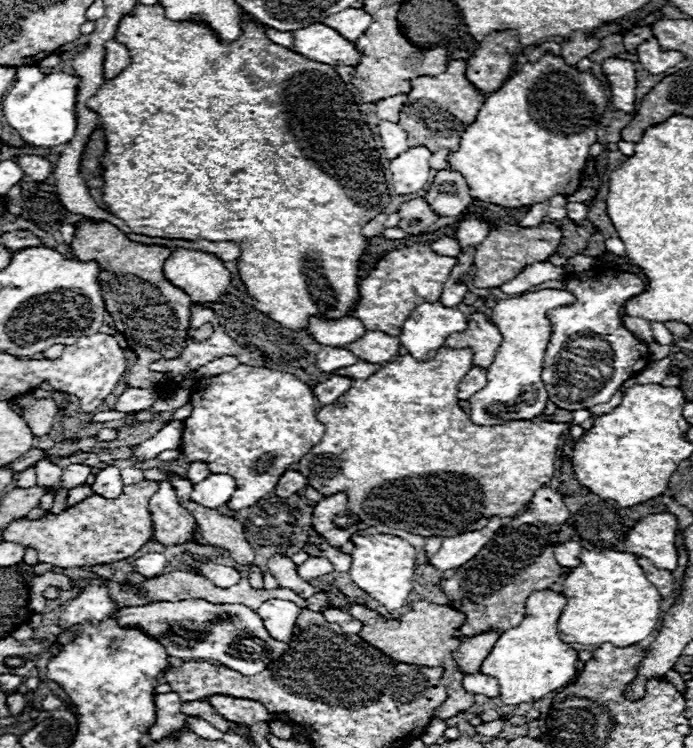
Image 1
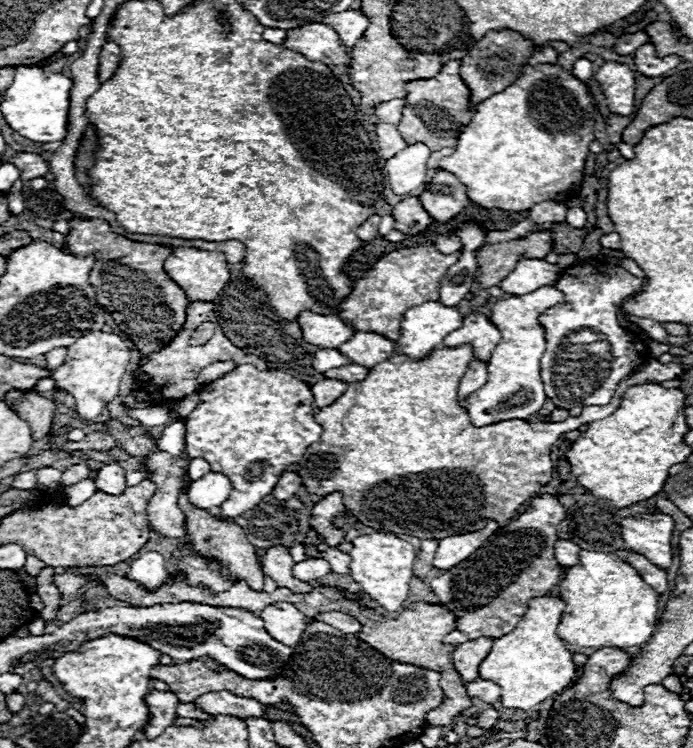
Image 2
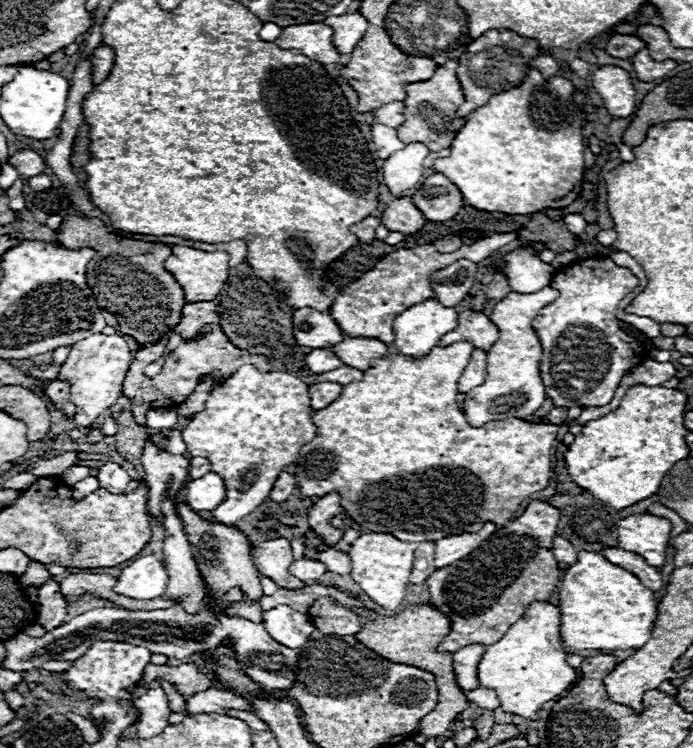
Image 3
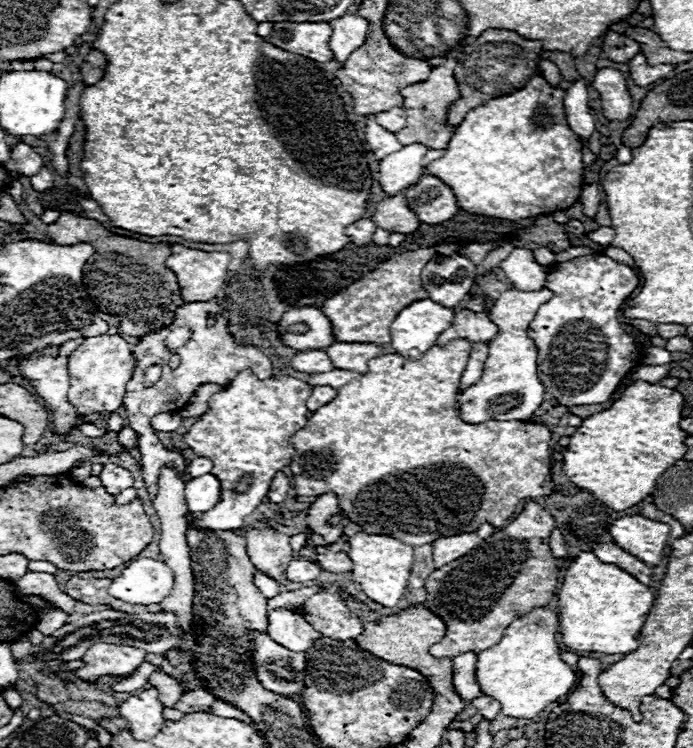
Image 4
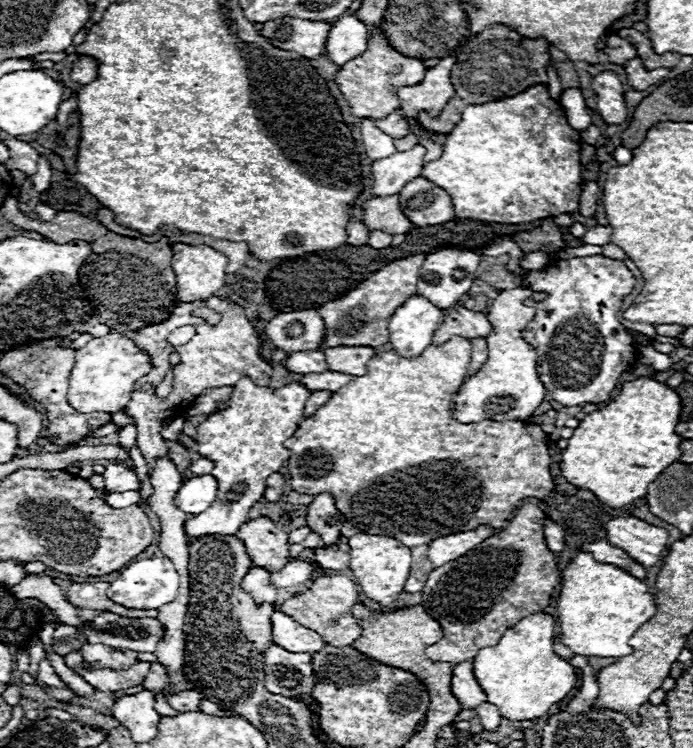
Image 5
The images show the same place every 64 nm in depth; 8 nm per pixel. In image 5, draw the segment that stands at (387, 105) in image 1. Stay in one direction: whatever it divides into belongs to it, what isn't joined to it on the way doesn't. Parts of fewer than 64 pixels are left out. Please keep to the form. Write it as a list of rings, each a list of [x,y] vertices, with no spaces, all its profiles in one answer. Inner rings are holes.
[[[400,110],[392,112],[392,114],[390,114],[388,118],[384,118],[384,120],[374,120],[374,124],[376,124],[380,130],[384,130],[386,134],[390,134],[394,140],[408,136],[408,124],[406,124],[406,120],[404,120],[404,116],[402,116]]]

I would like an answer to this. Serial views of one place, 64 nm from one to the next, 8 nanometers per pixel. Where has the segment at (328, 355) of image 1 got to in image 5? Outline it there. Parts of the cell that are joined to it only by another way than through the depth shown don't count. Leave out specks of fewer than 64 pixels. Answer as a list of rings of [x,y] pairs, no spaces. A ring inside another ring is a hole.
[[[308,350],[308,352],[294,352],[286,360],[286,368],[294,374],[312,374],[312,372],[326,372],[324,352]]]

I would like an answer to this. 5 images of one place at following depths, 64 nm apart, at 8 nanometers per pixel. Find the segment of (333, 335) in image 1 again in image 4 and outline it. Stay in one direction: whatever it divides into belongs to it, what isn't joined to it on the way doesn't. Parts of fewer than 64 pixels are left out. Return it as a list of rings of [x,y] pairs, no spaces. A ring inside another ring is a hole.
[[[312,306],[292,308],[278,322],[278,334],[288,348],[296,350],[320,350],[334,342],[330,320]],[[296,324],[304,324],[304,332],[288,332],[294,330]]]

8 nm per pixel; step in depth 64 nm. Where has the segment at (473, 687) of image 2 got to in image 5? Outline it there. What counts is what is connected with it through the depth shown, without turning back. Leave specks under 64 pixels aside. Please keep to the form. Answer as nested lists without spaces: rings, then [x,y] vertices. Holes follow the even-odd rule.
[[[484,702],[476,712],[478,712],[478,718],[482,720],[482,726],[484,726],[486,732],[496,730],[500,726],[500,714],[490,702]]]

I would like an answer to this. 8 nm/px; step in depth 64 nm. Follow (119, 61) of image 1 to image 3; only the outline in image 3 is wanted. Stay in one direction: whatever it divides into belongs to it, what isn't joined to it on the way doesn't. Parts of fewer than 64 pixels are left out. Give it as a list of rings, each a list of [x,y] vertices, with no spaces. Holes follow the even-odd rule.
[[[108,46],[96,48],[96,52],[92,54],[92,82],[100,84],[102,80],[106,80],[112,64],[114,64],[114,50]]]

